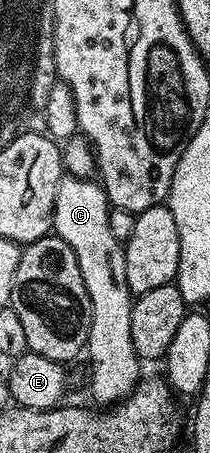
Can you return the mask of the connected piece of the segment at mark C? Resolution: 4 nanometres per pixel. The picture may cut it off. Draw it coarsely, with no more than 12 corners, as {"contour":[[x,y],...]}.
{"contour":[[65,176],[56,237],[74,248],[90,296],[86,354],[97,407],[141,381],[134,296],[110,203],[92,178]]}

